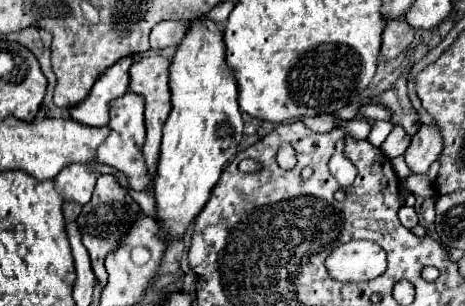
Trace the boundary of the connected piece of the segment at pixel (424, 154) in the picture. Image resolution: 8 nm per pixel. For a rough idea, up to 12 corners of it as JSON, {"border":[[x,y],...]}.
{"border":[[422,126],[404,152],[424,174],[442,152],[438,126]]}

